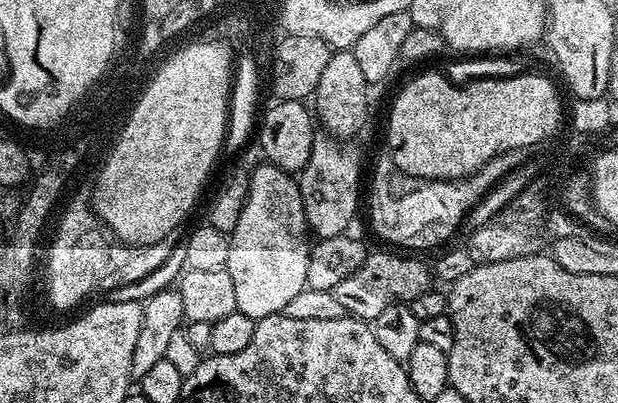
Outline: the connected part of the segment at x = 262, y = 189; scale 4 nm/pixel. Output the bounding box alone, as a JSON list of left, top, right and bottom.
[226,163,311,321]

